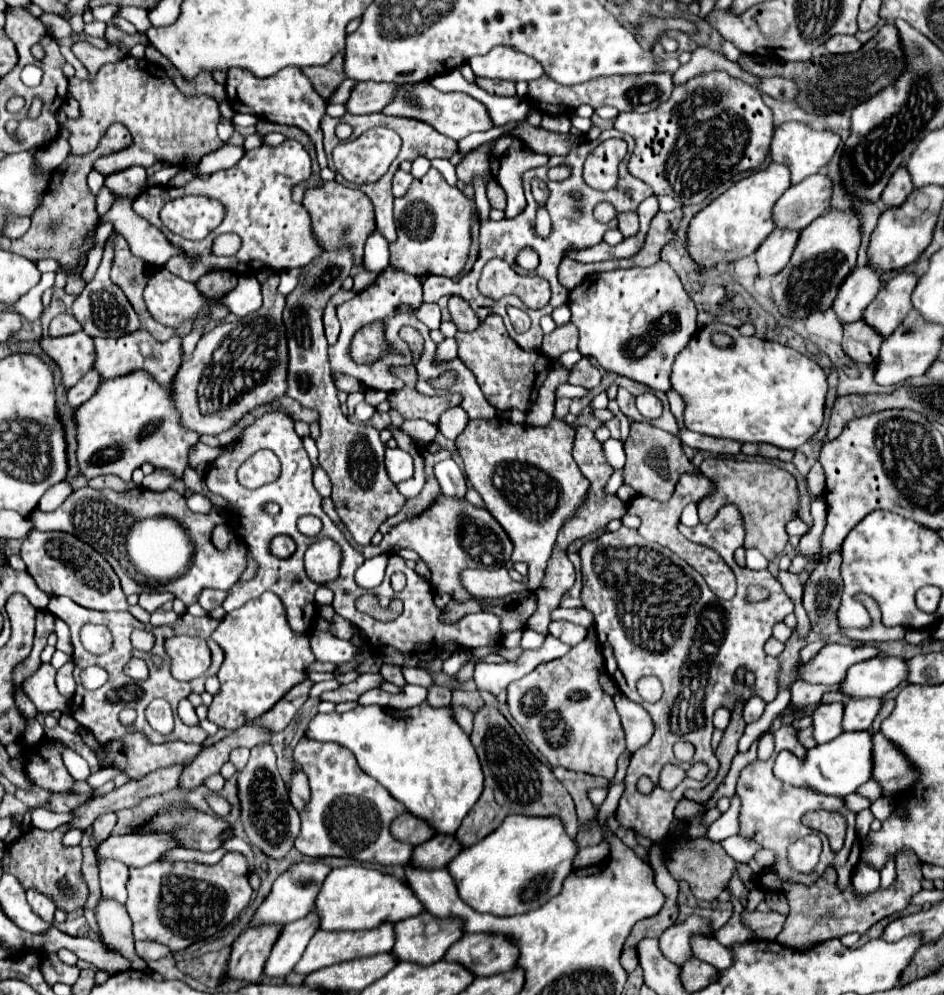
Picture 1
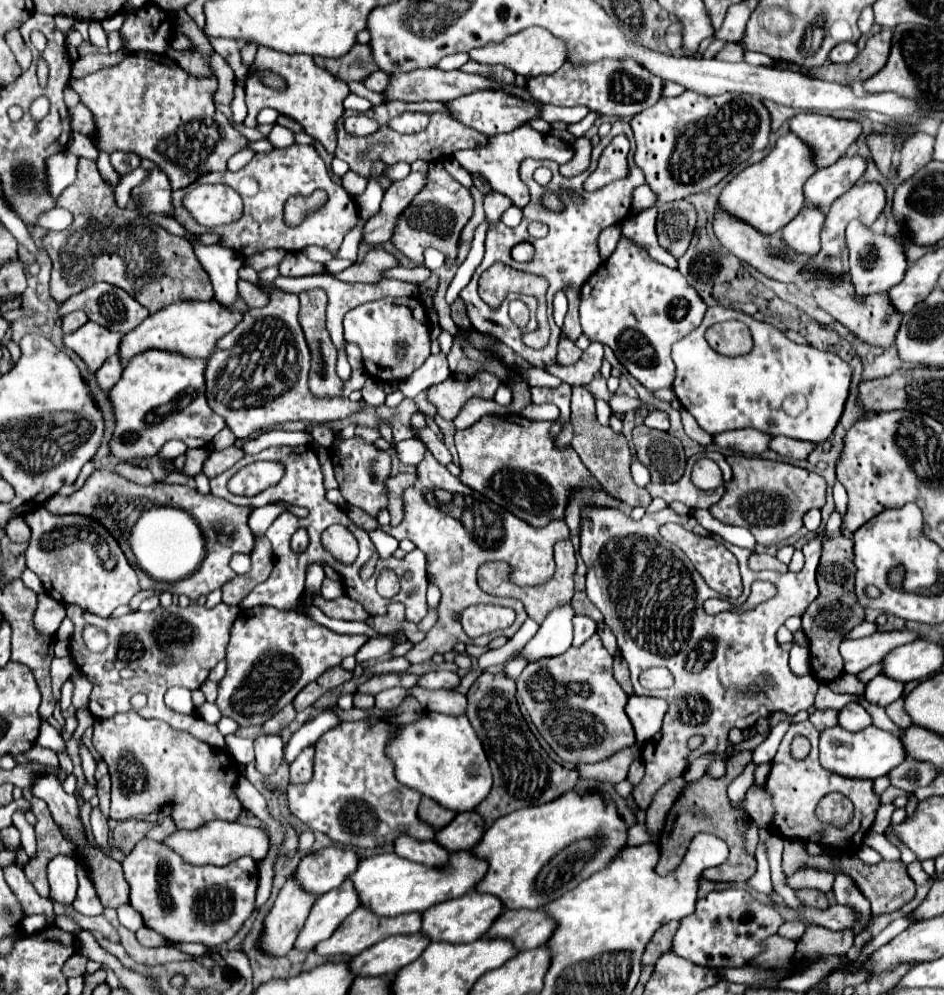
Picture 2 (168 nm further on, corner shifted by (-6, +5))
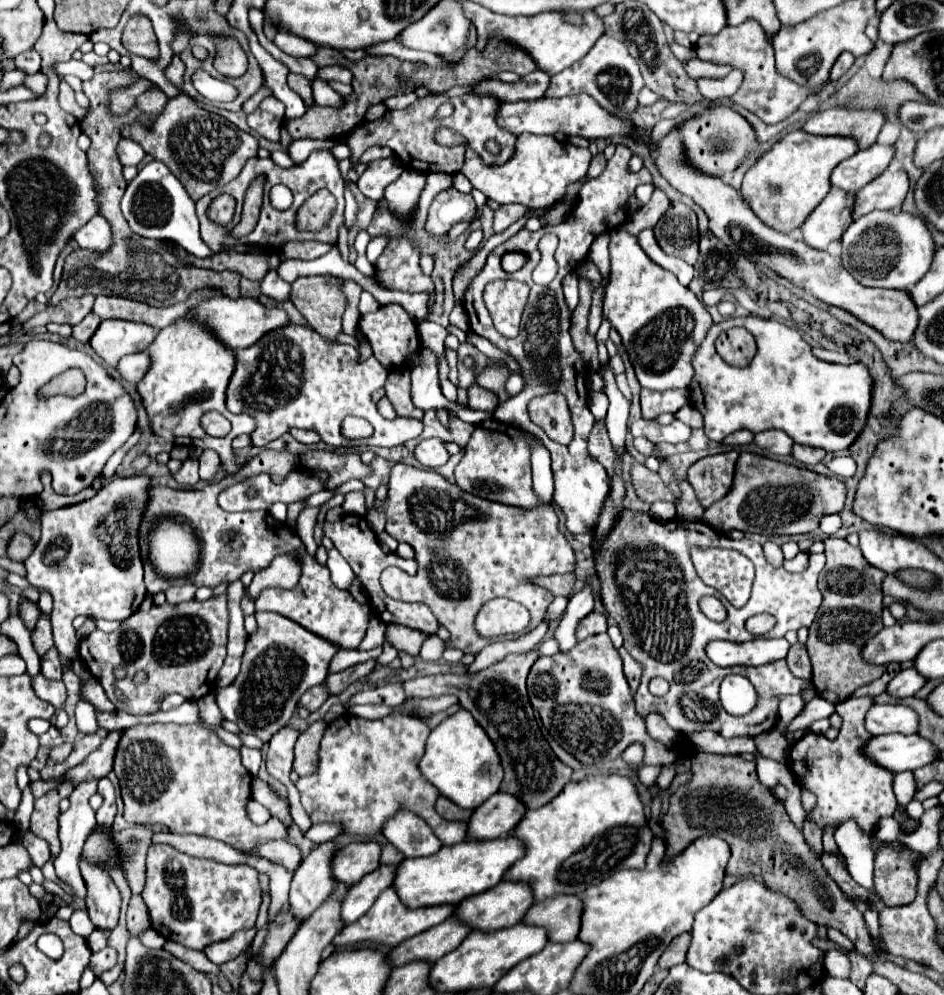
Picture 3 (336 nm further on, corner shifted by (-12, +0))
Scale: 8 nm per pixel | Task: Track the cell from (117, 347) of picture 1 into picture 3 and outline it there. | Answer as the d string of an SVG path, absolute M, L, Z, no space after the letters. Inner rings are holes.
M217 296L213 300L201 302L189 314L193 314L199 322L209 326L217 334L217 338L221 342L225 342L227 348L233 348L233 350L249 348L257 340L261 340L265 334L269 334L271 330L279 330L279 328L285 328L291 324L291 320L287 318L287 312L283 308L267 308L257 298L243 298L243 296L239 296L237 300Z

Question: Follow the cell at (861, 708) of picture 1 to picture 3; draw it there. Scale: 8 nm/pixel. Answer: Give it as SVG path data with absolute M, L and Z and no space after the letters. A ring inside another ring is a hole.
M907 668L907 670L901 670L893 680L891 684L887 686L887 692L893 694L893 696L899 696L899 698L905 698L905 696L915 696L917 690L921 690L925 686L927 678L921 676L917 672L917 668Z

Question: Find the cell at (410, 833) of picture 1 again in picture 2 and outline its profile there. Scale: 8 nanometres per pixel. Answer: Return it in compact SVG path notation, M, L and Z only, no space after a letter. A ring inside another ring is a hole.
M427 797L421 799L421 803L419 803L419 811L417 811L417 813L419 813L419 819L425 821L425 823L429 823L435 831L443 829L443 827L455 817L453 811L441 807L439 803L435 803L433 799L427 799Z

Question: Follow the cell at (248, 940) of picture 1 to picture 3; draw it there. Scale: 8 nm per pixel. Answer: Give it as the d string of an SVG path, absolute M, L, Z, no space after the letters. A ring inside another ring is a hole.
M323 842L317 844L311 854L301 862L301 868L293 874L291 890L289 890L289 904L291 912L297 914L301 922L309 918L309 912L313 912L335 888L335 878L331 872L331 862L337 854L335 842Z

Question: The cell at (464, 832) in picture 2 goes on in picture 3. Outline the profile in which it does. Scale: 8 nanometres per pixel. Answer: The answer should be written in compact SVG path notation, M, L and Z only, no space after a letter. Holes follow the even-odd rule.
M497 792L475 808L469 820L469 838L495 840L499 836L509 836L525 812L527 806L523 800L509 792Z

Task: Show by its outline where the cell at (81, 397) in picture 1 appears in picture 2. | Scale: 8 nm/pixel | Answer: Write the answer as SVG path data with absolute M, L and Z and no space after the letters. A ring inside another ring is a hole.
M117 355L109 357L101 367L99 371L95 373L95 379L97 379L97 385L99 389L103 391L109 391L121 377L121 371L123 371L123 365L121 365L121 359Z

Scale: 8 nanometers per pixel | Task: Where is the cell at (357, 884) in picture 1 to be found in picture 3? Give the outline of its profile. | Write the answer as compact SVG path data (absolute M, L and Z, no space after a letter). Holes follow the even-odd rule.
M515 836L499 840L467 840L455 846L441 846L441 850L431 856L405 858L397 868L393 888L409 908L459 904L461 900L481 894L499 884L503 874L523 856L525 856L525 846Z

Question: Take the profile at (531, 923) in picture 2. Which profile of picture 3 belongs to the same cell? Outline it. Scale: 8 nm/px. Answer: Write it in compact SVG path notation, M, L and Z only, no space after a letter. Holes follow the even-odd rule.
M557 894L529 908L525 924L543 926L549 932L549 942L573 942L581 930L581 896Z

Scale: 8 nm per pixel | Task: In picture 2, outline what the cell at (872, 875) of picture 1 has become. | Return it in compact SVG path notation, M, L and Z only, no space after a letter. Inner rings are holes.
M861 847L858 849L857 856L861 859L864 863L867 864L876 864L882 860L881 855L875 851L875 849L871 849L871 847Z

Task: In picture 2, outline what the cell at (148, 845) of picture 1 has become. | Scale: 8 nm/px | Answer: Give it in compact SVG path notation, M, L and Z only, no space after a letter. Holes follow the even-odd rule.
M209 821L199 825L197 829L175 829L171 835L163 839L163 845L173 849L191 865L227 865L237 857L249 855L253 859L263 859L269 851L267 835L257 827L247 827L241 823L225 823L225 821Z

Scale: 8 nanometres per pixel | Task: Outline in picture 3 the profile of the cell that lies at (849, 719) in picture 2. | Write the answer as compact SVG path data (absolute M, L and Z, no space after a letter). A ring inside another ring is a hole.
M875 704L865 718L865 728L873 736L881 734L915 734L919 728L919 716L915 710L903 704Z

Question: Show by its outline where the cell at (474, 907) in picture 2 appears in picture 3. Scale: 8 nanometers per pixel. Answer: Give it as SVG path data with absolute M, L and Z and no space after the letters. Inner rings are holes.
M501 882L501 884L497 884L497 888L491 888L489 892L483 892L481 896L469 896L469 900L465 900L457 906L455 916L459 916L459 920L469 924L473 930L501 930L501 928L521 922L533 904L535 904L535 898L533 898L529 884Z

